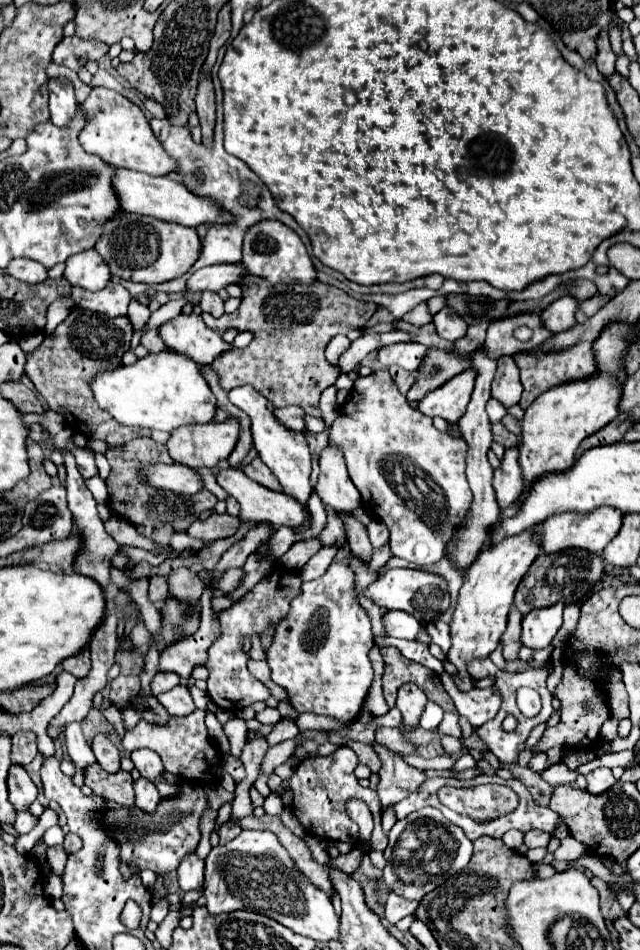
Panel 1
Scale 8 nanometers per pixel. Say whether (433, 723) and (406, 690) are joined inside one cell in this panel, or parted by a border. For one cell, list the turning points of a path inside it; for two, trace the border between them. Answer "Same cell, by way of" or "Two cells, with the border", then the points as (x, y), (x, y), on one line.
Two cells, with the border (419, 725), (423, 713), (425, 712), (428, 701)

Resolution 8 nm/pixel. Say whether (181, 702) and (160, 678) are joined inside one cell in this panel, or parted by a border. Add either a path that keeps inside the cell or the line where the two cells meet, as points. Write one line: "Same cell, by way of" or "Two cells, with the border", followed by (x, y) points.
Two cells, with the border (156, 696), (160, 695), (161, 693), (165, 693), (165, 691), (169, 691), (169, 689), (174, 689), (177, 685), (180, 685)

